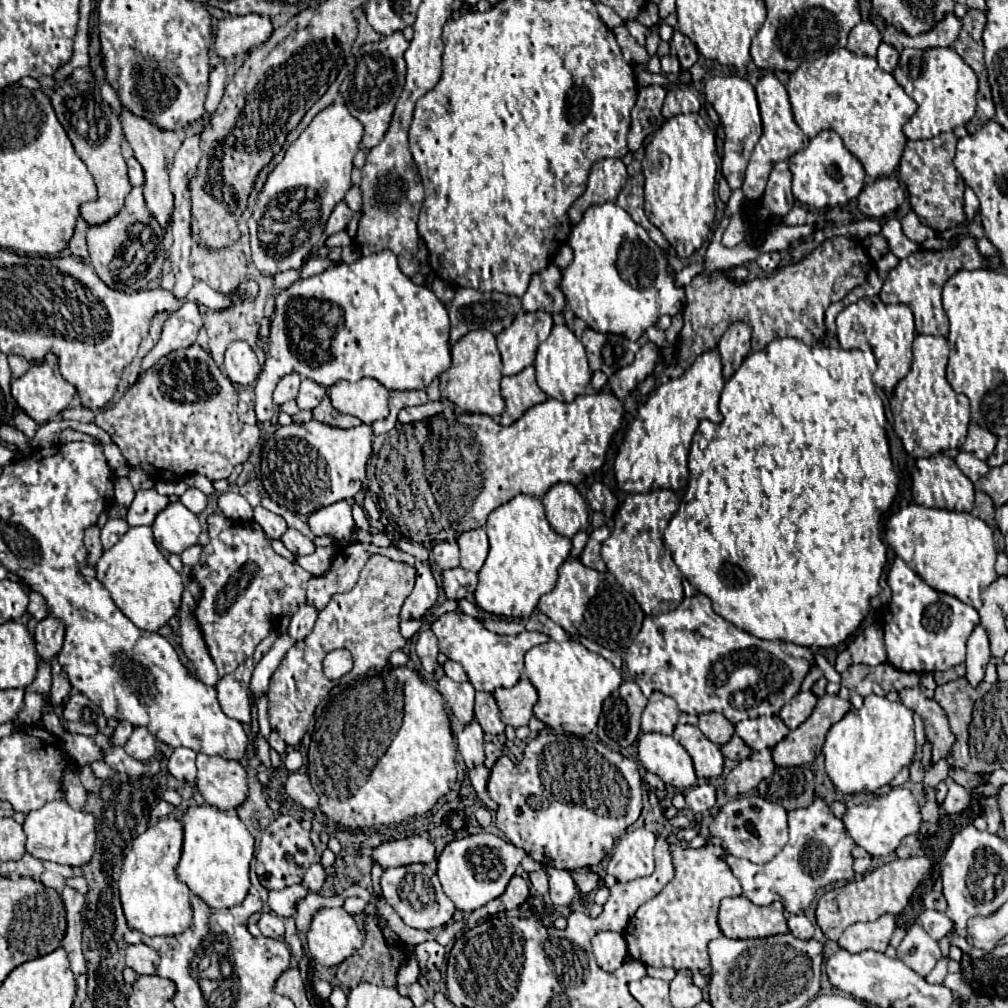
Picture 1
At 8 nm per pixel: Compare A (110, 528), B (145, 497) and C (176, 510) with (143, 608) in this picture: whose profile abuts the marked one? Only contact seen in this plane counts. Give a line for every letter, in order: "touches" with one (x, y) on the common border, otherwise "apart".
A: touches (119, 540)
B: touches (140, 525)
C: touches (154, 538)

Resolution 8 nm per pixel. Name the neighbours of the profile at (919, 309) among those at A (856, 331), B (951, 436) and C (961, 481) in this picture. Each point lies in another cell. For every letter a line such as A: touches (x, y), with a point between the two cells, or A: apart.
A: touches (905, 305)
B: touches (931, 334)
C: apart

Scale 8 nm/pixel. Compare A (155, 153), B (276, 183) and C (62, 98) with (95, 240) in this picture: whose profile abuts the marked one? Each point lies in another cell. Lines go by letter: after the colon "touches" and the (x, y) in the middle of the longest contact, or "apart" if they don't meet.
A: touches (149, 210)
B: apart
C: touches (114, 215)

